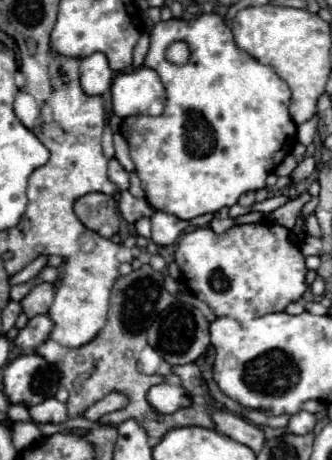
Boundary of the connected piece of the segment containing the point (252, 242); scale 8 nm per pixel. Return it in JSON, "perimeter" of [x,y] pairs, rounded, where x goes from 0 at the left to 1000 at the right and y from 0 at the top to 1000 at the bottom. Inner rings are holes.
{"perimeter":[[[792,478],[780,487],[732,487],[672,509],[636,496],[593,496],[539,517],[527,539],[527,574],[545,587],[569,630],[611,652],[654,691],[702,691],[738,704],[774,687],[858,678],[925,630],[919,557],[907,552],[883,500]]]}

